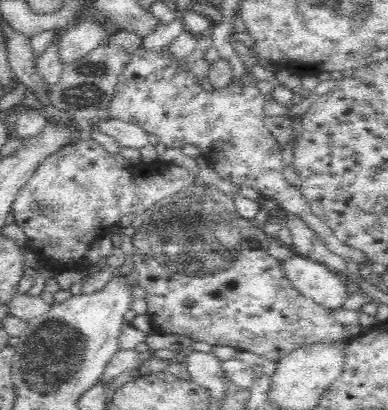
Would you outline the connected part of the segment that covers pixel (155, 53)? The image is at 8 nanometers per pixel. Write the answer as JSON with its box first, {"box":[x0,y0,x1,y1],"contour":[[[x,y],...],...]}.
{"box":[97,33,367,264],"contour":[[[106,33],[97,48],[105,49],[119,39],[128,44],[130,55],[128,56],[128,62],[124,62],[124,68],[118,74],[114,94],[108,102],[107,109],[110,118],[139,124],[149,133],[159,135],[161,142],[167,148],[181,148],[185,144],[197,145],[219,176],[236,185],[253,188],[264,198],[277,200],[278,205],[284,211],[291,212],[294,216],[306,222],[324,240],[332,252],[344,256],[347,260],[351,258],[359,264],[367,260],[360,251],[351,249],[338,241],[328,225],[324,224],[324,221],[313,213],[307,198],[301,194],[301,189],[296,189],[290,185],[282,175],[285,166],[280,149],[278,149],[278,143],[262,122],[266,98],[258,90],[258,86],[255,84],[258,80],[250,71],[244,70],[240,82],[230,81],[226,86],[220,87],[207,85],[206,83],[200,83],[200,79],[194,75],[192,67],[188,64],[187,56],[175,58],[170,55],[170,44],[162,46],[160,50],[146,50],[135,37],[121,37]]]}

